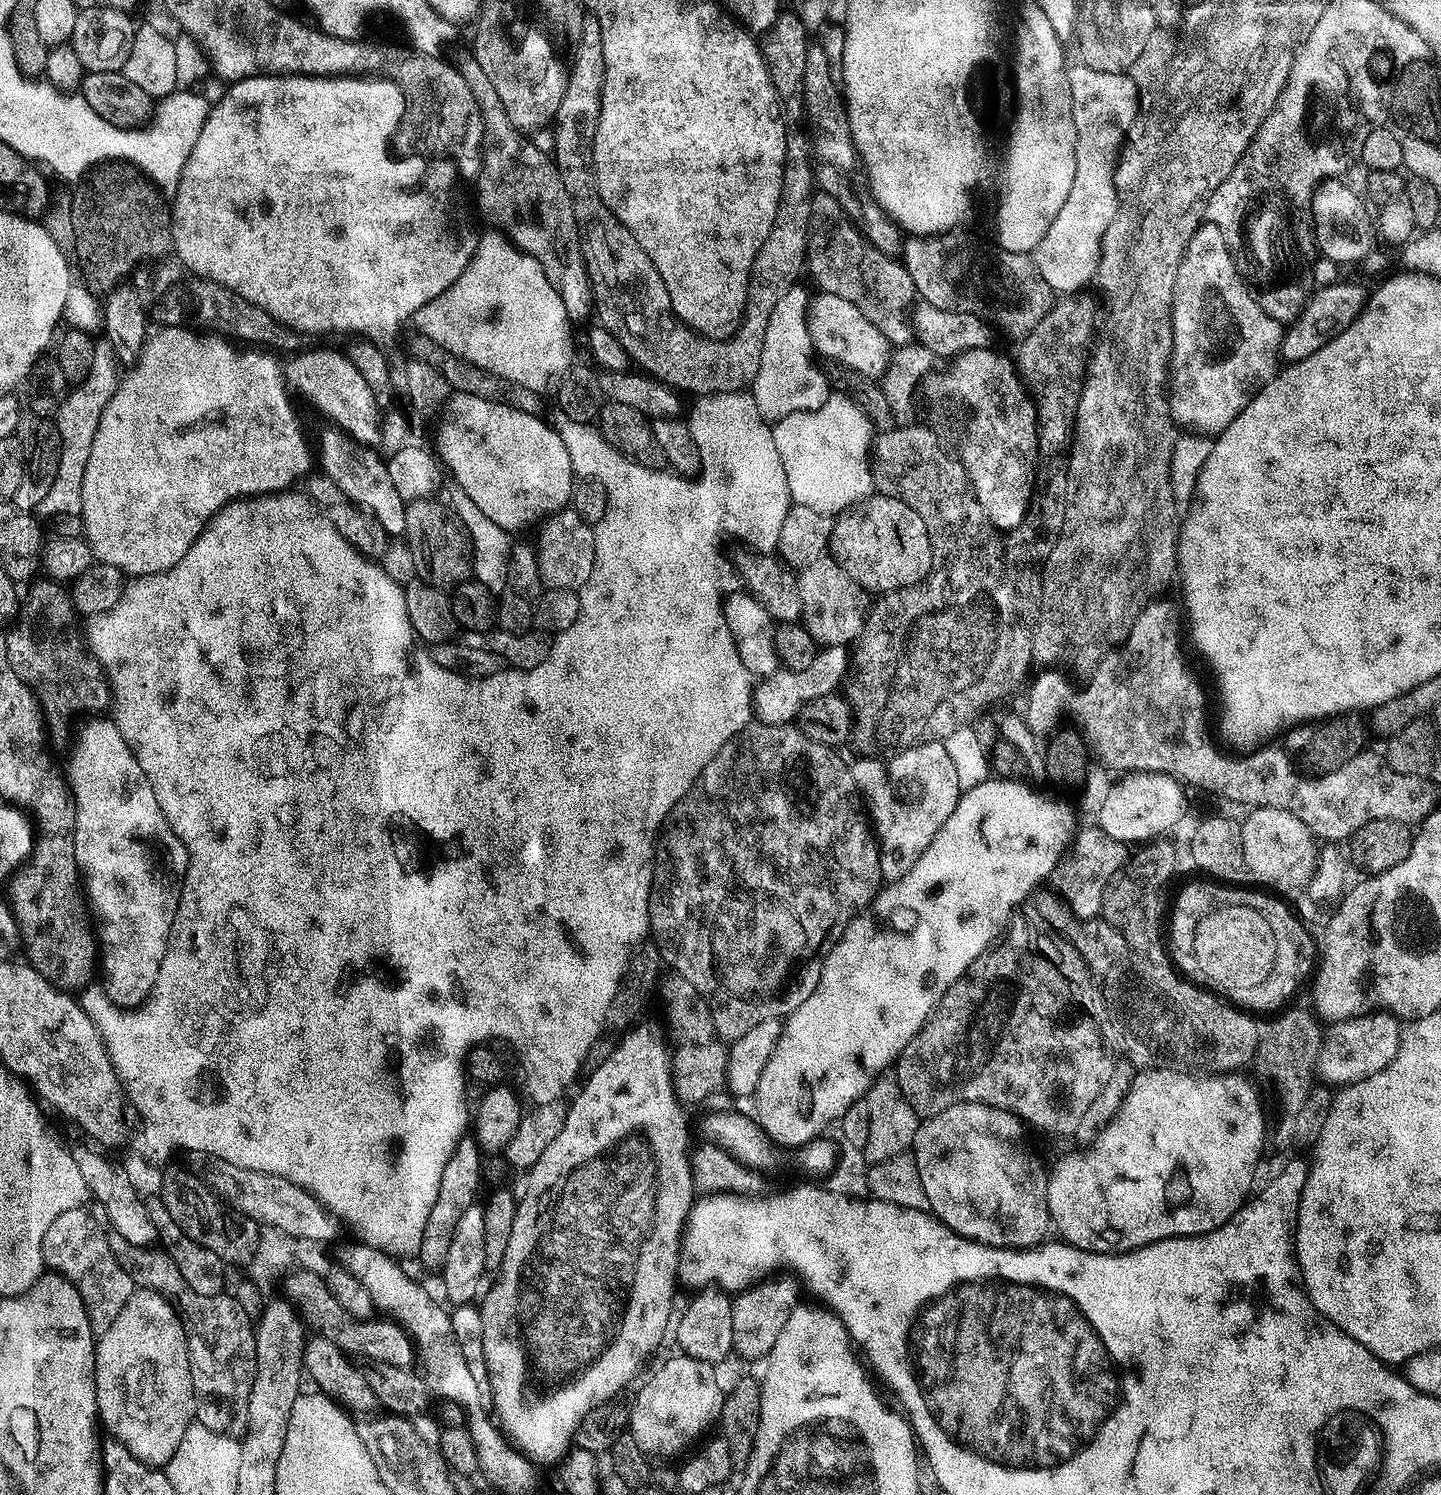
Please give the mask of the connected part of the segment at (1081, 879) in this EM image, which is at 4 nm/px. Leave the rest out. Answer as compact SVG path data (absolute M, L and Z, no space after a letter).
M1100 826L1086 829L1083 827L1077 831L1071 841L1070 851L1059 865L1058 876L1060 872L1059 895L1079 919L1090 920L1101 915L1104 907L1104 891L1128 863L1130 852L1127 850L1129 849L1123 841L1116 840Z

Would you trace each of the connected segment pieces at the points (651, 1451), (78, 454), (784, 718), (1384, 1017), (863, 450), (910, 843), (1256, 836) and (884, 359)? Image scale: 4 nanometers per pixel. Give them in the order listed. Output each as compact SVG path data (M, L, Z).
M676 1354L648 1380L648 1385L636 1396L631 1405L630 1435L644 1451L645 1456L676 1456L688 1448L711 1424L715 1425L724 1409L726 1388L720 1385L713 1365Z
M97 350L94 354L94 366L90 366L90 374L86 374L84 381L69 391L68 397L60 403L60 409L54 414L54 423L60 435L58 474L54 474L54 482L50 482L50 490L46 490L46 498L42 498L42 502L38 505L41 517L55 518L62 514L79 513L80 503L83 500L86 462L90 462L90 446L94 446L94 434L98 434L98 422L110 398L116 392L118 383L117 365L112 364L104 364L104 352Z
M827 645L819 649L810 666L785 669L780 668L763 677L753 687L752 701L755 717L764 724L791 723L800 712L800 708L814 698L831 695L840 680L847 677L850 668L850 652L845 645Z
M1383 1010L1333 1023L1318 1054L1316 1070L1319 1079L1328 1084L1347 1086L1386 1070L1398 1054L1401 1035L1401 1021L1393 1013Z
M830 394L820 403L820 407L775 421L771 430L778 458L782 458L782 470L786 470L786 486L792 496L792 504L810 506L810 510L834 514L847 508L849 504L856 504L873 495L874 468L873 465L868 465L868 456L870 460L874 425L849 396Z
M929 742L926 744L916 744L912 748L899 749L887 758L877 758L875 755L868 754L863 758L856 758L860 760L852 760L850 767L852 770L852 777L856 783L857 789L862 797L863 803L866 805L867 815L870 817L870 823L874 829L876 843L880 845L880 874L885 881L895 882L901 880L905 874L918 862L918 858L924 855L927 848L931 848L934 834L940 832L942 822L946 822L946 818L950 818L950 814L954 814L956 803L960 800L961 790L959 788L957 771L954 770L953 759L946 754L946 746L943 742Z
M1253 807L1248 817L1243 817L1244 868L1252 871L1261 885L1277 884L1280 888L1308 886L1316 873L1318 840L1288 808Z
M817 291L815 295L816 297L813 300L811 297L806 304L808 309L808 329L810 330L813 349L821 357L824 355L826 358L825 361L835 362L847 368L853 368L854 370L863 372L869 378L880 377L879 375L886 371L887 368L889 371L890 356L888 360L888 350L890 350L890 343L880 333L878 326L874 326L874 322L870 322L870 318L866 318L866 314L862 314L862 310L858 310L858 306L853 306L852 303L845 302L843 298L838 298L838 294Z

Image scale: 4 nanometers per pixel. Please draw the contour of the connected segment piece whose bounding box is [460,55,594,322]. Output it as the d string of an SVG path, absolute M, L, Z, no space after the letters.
M475 56L464 60L460 74L472 95L471 103L475 107L477 104L480 121L484 124L481 164L474 177L476 204L481 214L492 223L489 225L499 226L517 248L537 260L549 279L552 292L566 306L569 321L591 317L594 312L592 288L584 259L580 256L580 236L576 232L574 210L555 163L535 143L520 144L515 137L517 129L506 118L504 107L492 92Z

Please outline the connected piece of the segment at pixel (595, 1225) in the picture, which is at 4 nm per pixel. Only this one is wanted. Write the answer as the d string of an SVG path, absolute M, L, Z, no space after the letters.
M635 1028L625 1031L616 1041L615 1052L591 1069L593 1072L588 1076L588 1085L568 1104L568 1117L558 1138L546 1146L542 1158L538 1158L536 1165L527 1173L528 1185L524 1188L524 1197L521 1195L516 1205L514 1230L510 1230L510 1242L495 1277L496 1285L489 1290L488 1297L487 1292L483 1297L484 1349L490 1377L490 1400L496 1403L495 1419L507 1439L535 1463L537 1460L540 1464L552 1464L555 1460L563 1461L569 1455L581 1422L592 1410L623 1393L620 1391L639 1374L644 1360L650 1359L652 1351L663 1342L664 1331L667 1328L669 1331L673 1319L672 1299L678 1289L680 1246L694 1203L688 1120L684 1117L685 1109L674 1087L672 1052L664 1041L665 1033L655 1032L652 1028Z

